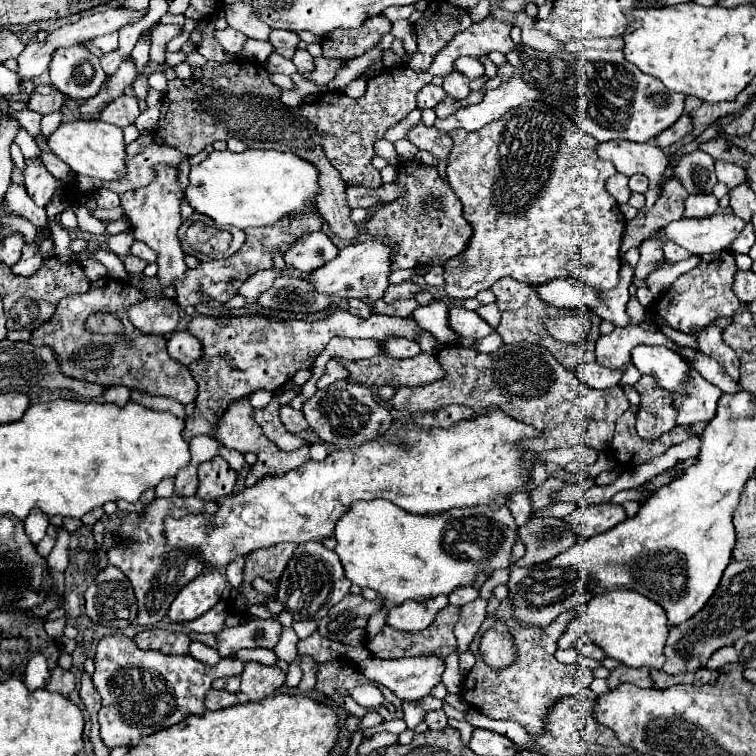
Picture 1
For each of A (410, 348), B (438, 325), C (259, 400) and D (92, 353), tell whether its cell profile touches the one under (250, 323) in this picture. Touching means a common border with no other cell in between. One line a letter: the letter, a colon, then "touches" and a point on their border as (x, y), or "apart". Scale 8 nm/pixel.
A: touches (400, 337)
B: touches (419, 325)
C: touches (260, 389)
D: touches (196, 383)

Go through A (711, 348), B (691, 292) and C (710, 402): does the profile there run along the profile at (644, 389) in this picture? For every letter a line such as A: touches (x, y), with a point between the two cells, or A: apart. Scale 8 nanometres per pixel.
A: apart
B: apart
C: touches (676, 417)

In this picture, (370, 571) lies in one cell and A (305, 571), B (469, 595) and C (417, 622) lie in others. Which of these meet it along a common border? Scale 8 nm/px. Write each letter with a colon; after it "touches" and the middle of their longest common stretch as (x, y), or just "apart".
A: touches (342, 567)
B: touches (461, 587)
C: touches (416, 601)

